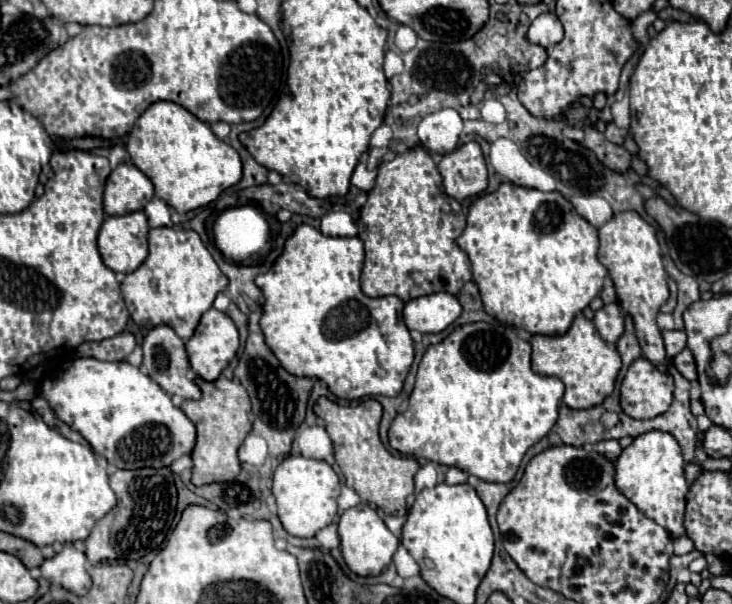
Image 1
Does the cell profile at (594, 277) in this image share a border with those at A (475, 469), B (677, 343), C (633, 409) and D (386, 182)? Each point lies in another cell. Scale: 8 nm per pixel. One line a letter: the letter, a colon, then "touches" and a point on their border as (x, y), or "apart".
A: touches (506, 324)
B: apart
C: apart
D: touches (464, 250)

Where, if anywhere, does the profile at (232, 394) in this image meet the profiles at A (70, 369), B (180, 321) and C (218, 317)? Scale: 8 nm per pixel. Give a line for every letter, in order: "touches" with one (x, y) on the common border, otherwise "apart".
A: touches (194, 426)
B: apart
C: touches (206, 380)

